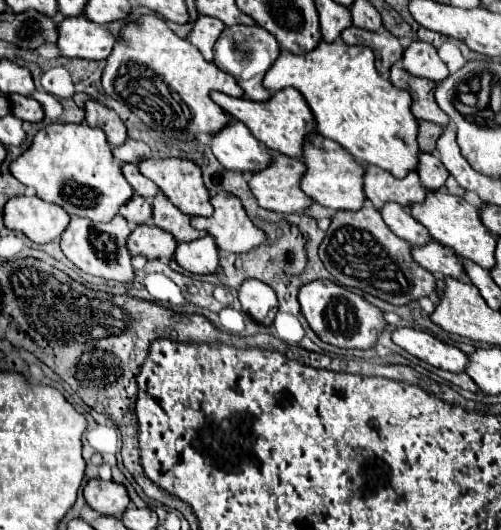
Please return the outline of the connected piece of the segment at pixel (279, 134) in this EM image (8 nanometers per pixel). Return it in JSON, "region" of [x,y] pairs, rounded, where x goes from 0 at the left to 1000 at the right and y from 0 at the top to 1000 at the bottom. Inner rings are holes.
{"region":[[[589,166],[553,170],[529,192],[505,192],[493,185],[465,185],[465,181],[453,181],[445,174],[421,174],[421,189],[433,200],[441,200],[453,215],[461,215],[469,226],[481,226],[517,268],[533,272],[537,283],[561,287],[569,294],[601,298],[605,257],[629,245],[629,226],[621,219],[621,208],[617,208],[609,185]]]}

